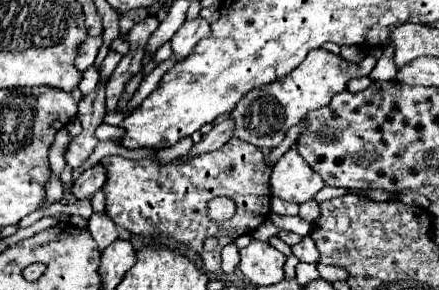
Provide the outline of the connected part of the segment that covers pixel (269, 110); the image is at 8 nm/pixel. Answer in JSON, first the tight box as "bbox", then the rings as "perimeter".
{"bbox":[231,49,377,149],"perimeter":[[[325,49],[311,51],[305,57],[305,61],[299,67],[295,67],[289,75],[285,75],[283,79],[277,79],[273,83],[267,83],[263,87],[257,87],[257,89],[251,89],[249,93],[245,93],[245,97],[231,111],[231,119],[235,123],[233,135],[259,149],[277,147],[283,141],[285,133],[293,125],[297,125],[305,117],[307,111],[325,107],[325,103],[329,103],[329,99],[335,93],[345,91],[349,79],[369,75],[373,71],[375,63],[377,63],[377,59],[373,55],[367,55],[361,63],[351,65],[351,63],[343,61],[339,55],[333,55]]]}

